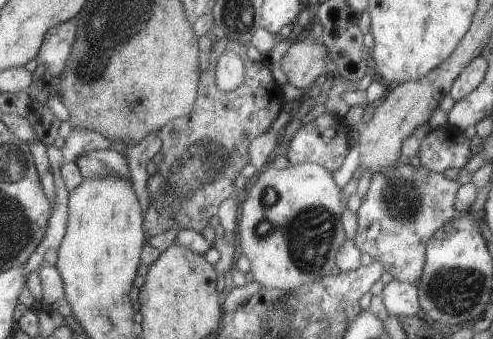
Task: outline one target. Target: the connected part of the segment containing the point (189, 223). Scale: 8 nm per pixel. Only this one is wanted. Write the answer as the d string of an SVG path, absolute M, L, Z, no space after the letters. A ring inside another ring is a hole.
M227 37L214 39L210 53L209 67L200 74L198 95L193 110L185 116L170 120L157 132L162 140L161 152L164 158L157 162L160 167L155 175L148 178L148 192L150 194L150 207L144 214L144 231L148 238L168 231L171 228L193 229L201 231L209 224L212 216L218 214L219 205L231 196L237 194L235 178L241 175L243 166L250 162L248 148L250 142L269 130L271 123L283 110L284 102L282 89L274 84L271 69L265 62L251 61L246 53L247 45L239 41L229 40ZM226 50L235 51L245 62L245 82L231 92L223 92L216 85L216 64L219 57ZM173 130L177 130L177 137L173 137Z

